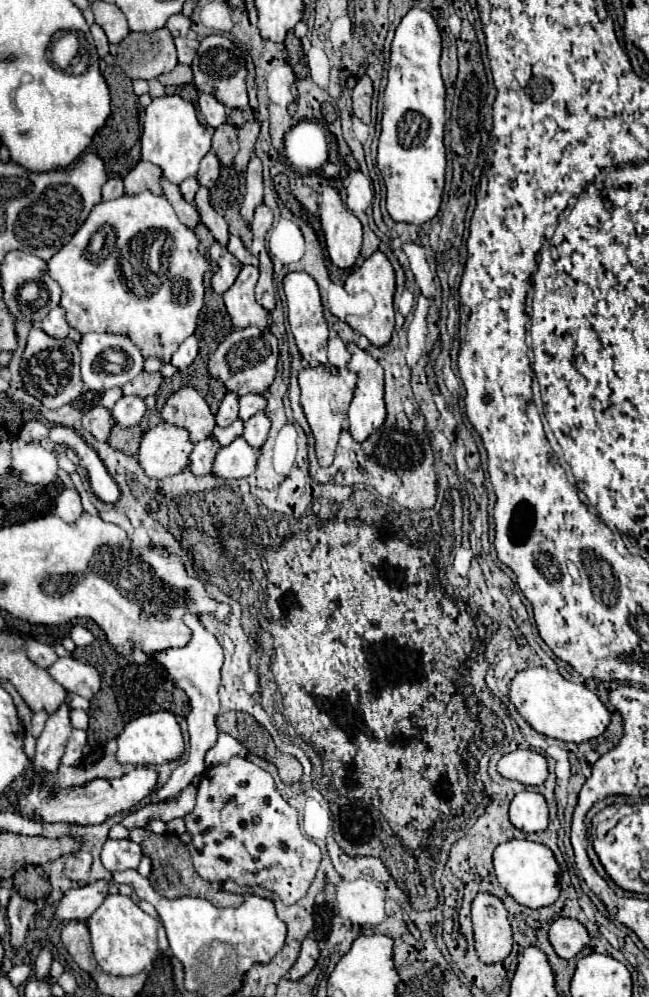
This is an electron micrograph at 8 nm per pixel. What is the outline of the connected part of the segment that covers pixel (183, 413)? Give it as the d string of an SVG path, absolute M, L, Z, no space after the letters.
M183 387L173 393L167 399L161 417L171 425L185 427L189 431L191 443L211 437L211 431L215 427L215 417L209 405L193 387Z

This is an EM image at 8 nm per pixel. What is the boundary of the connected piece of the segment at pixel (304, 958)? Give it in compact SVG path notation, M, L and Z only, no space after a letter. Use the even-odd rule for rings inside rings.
M305 939L303 945L301 945L301 953L295 961L295 965L291 967L291 973L289 973L289 979L291 981L297 981L301 979L305 973L309 973L313 969L313 965L317 963L317 957L319 957L319 947L315 943L315 939Z

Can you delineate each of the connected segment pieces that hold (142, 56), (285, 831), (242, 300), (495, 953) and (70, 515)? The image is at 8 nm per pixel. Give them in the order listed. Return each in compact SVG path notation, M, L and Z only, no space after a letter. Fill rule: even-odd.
M167 27L153 33L129 33L117 45L117 63L129 79L151 81L177 65L177 51Z
M233 757L229 765L205 769L201 775L195 809L187 813L183 821L193 839L191 845L187 845L193 867L205 881L225 883L231 879L237 885L263 887L275 893L285 905L293 905L307 893L319 869L321 851L309 837L301 833L297 811L275 791L273 777L251 761L245 761L245 757Z
M243 267L231 289L223 295L223 303L227 307L227 313L231 317L233 329L245 329L249 325L257 329L265 329L267 311L257 303L255 299L255 283L259 277L257 267Z
M479 893L473 899L473 935L475 951L487 965L503 961L511 953L513 935L503 903L489 895Z
M63 489L57 497L57 505L55 505L55 513L71 523L71 521L77 521L79 515L83 513L83 507L81 507L81 499L79 495L73 491L73 489Z

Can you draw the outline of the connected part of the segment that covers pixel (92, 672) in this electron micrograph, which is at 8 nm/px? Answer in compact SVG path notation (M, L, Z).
M73 657L57 659L55 665L51 665L47 671L59 685L65 687L65 691L77 693L85 699L91 699L101 685L101 677L97 669L87 663L75 661Z

